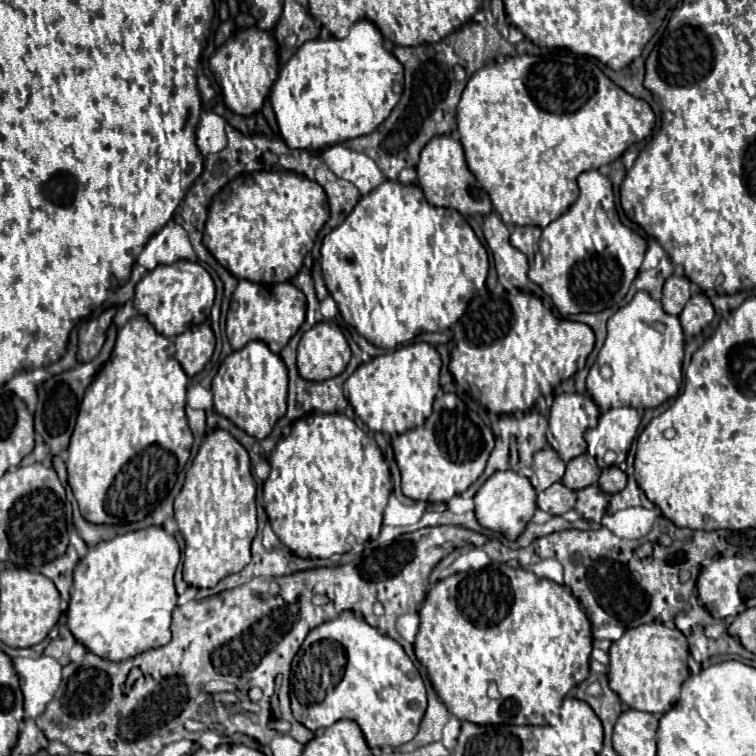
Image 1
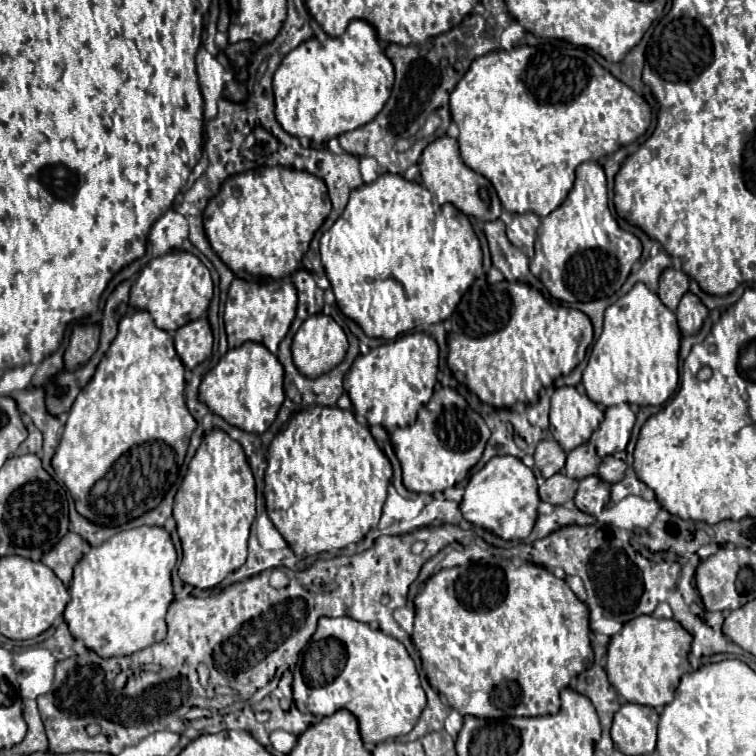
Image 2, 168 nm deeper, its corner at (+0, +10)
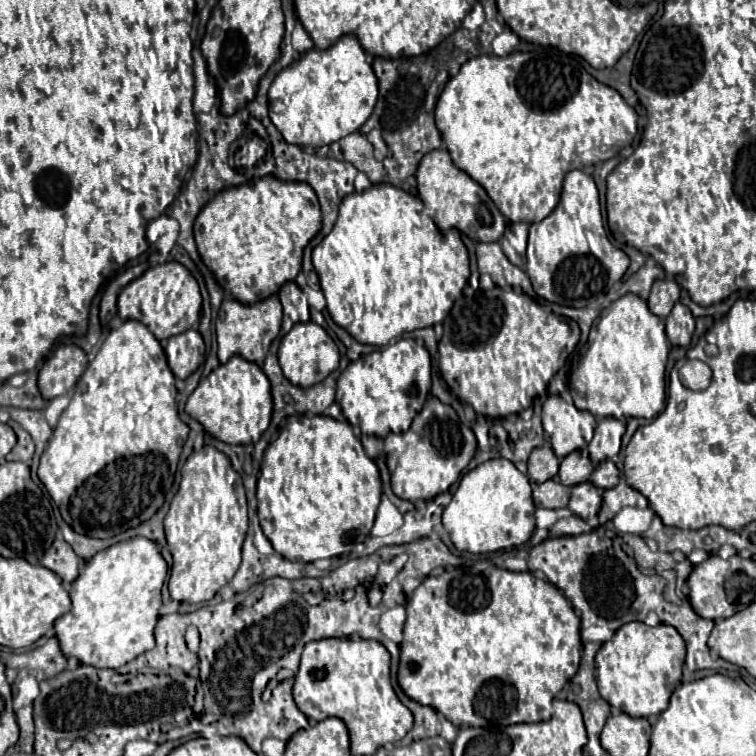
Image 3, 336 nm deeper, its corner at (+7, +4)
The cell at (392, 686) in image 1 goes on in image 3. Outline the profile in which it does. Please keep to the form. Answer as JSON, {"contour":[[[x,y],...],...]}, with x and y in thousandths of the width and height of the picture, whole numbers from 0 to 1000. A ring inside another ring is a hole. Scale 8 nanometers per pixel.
{"contour":[[[484,845],[413,848],[402,856],[397,888],[389,896],[388,925],[394,938],[415,954],[429,954],[434,948],[452,951],[463,967],[466,999],[492,999],[500,988],[519,983],[519,980],[529,980],[545,964],[545,943],[526,927],[513,893],[516,893],[516,864],[500,848],[484,848]]]}

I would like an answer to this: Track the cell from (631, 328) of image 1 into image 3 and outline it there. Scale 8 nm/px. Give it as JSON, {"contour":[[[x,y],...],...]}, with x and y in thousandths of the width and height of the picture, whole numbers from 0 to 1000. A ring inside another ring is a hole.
{"contour":[[[828,388],[825,393],[810,398],[788,422],[788,430],[780,438],[775,462],[767,470],[765,483],[754,493],[751,512],[759,528],[759,536],[767,538],[770,544],[780,544],[783,549],[794,549],[794,552],[812,552],[812,554],[868,552],[881,533],[882,507],[878,507],[878,493],[881,493],[886,460],[878,440],[878,422],[860,414],[854,398],[849,398],[844,390],[836,390],[836,388]]]}

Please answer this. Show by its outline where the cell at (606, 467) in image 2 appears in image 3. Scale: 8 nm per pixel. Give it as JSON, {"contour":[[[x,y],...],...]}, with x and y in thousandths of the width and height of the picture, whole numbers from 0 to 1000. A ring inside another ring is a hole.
{"contour":[[[804,607],[786,620],[786,626],[780,628],[780,636],[794,647],[810,647],[817,639],[817,618]]]}

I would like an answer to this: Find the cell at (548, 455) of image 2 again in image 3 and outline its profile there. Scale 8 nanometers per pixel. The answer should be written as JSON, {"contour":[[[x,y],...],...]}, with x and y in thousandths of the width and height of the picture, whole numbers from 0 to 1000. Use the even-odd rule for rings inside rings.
{"contour":[[[722,586],[717,591],[709,591],[701,599],[697,630],[706,639],[720,639],[738,628],[738,618],[741,618],[741,607],[733,602],[730,591]]]}

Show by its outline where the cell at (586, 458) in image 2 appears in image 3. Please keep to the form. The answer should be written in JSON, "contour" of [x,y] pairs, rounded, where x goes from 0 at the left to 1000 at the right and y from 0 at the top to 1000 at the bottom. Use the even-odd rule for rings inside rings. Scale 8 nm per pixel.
{"contour":[[[759,597],[741,610],[738,634],[746,642],[765,642],[765,639],[778,636],[783,623],[786,623],[786,612],[780,610],[778,599],[775,597]]]}

